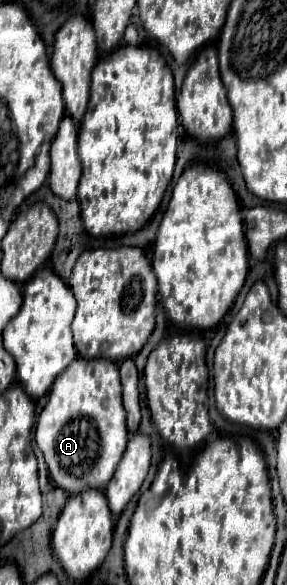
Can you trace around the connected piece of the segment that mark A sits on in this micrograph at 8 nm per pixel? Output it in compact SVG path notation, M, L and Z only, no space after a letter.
M100 357L74 359L68 369L56 377L48 393L48 403L38 415L34 439L58 487L68 493L80 493L90 485L104 489L128 443L118 363Z

